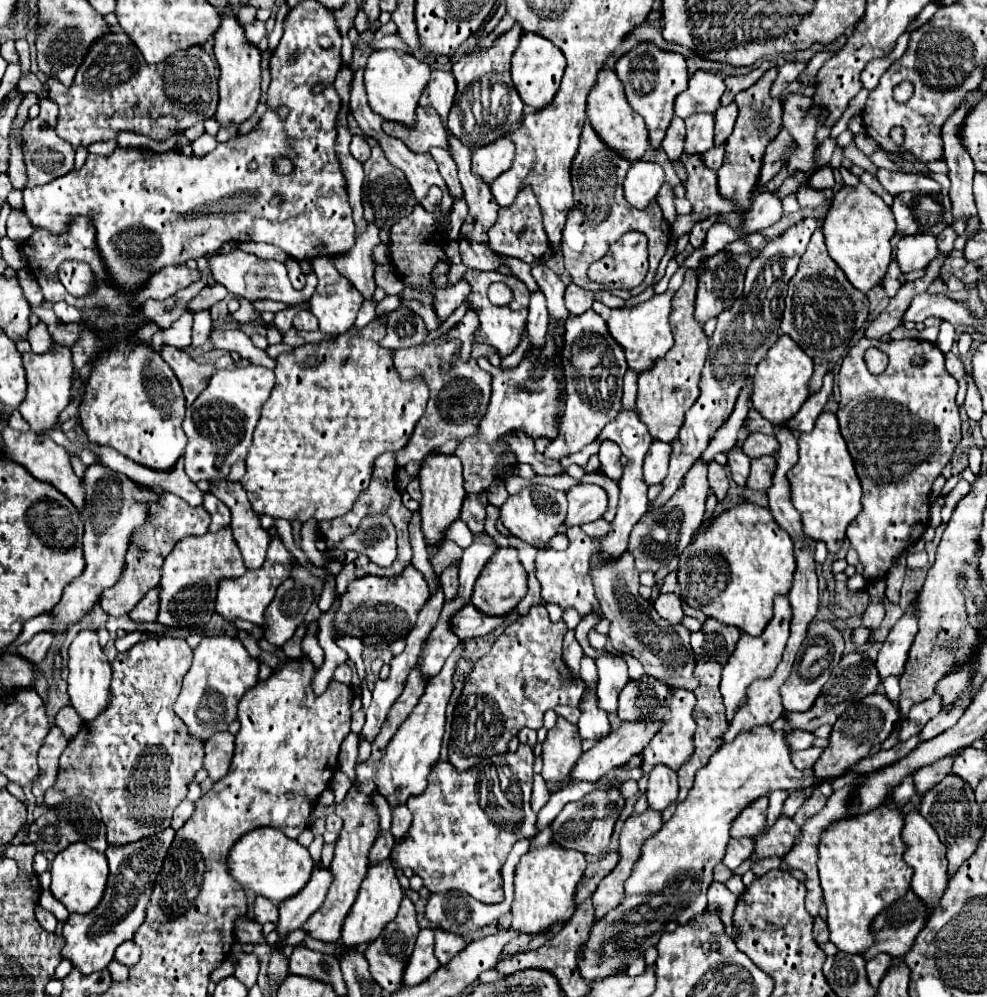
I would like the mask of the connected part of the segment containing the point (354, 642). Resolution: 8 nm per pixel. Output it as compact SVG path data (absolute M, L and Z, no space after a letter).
M335 628L335 636L337 636L337 646L343 648L347 652L347 656L357 664L357 674L359 678L363 680L365 678L365 668L363 668L363 660L361 660L361 652L363 652L363 646L361 646L361 640L359 638L351 638L347 634L343 634L341 630Z

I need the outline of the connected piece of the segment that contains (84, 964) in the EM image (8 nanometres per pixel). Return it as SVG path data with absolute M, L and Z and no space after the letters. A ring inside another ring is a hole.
M173 828L163 830L161 834L155 834L151 838L143 838L139 842L133 842L129 846L109 846L105 856L109 860L109 882L105 896L97 910L89 914L71 914L69 920L63 926L63 938L65 948L61 950L61 958L69 960L75 970L79 970L83 976L89 976L91 972L107 968L107 964L113 960L113 954L117 946L125 940L133 940L135 930L145 920L145 906L149 902L153 882L157 874L161 872L161 864L165 860L165 854L173 842ZM99 926L99 934L91 932Z

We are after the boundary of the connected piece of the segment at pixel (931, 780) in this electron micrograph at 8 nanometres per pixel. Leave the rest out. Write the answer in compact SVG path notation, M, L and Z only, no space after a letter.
M957 754L947 756L947 758L939 760L939 762L933 762L933 764L929 764L929 766L919 768L919 770L913 774L917 794L925 794L925 790L929 790L929 786L935 786L937 782L941 782L941 778L945 778L945 774L951 772L951 764L953 764L953 758L955 758L955 756L957 756Z

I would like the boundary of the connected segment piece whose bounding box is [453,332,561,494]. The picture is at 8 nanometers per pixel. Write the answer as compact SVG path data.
M551 332L547 334L547 346L537 352L529 352L523 362L517 368L503 370L493 368L489 360L479 358L479 366L487 370L493 376L491 382L491 400L487 406L485 416L479 422L477 434L465 438L455 448L455 456L463 462L463 478L465 478L465 490L467 494L481 494L487 492L489 486L497 480L497 476L503 474L505 466L515 466L517 458L513 452L509 452L509 444L501 438L513 432L525 432L529 438L537 440L541 436L553 440L557 436L557 410L559 410L559 398L561 398L561 384L555 380L555 370L559 366L553 366L551 350L553 338Z

